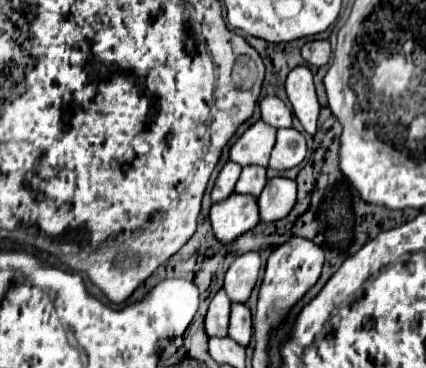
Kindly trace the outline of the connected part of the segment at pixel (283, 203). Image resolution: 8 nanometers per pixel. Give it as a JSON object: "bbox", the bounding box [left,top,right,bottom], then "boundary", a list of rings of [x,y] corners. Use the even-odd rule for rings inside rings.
{"bbox":[259,177,297,223],"boundary":[[[273,177],[259,197],[259,215],[265,223],[285,219],[297,201],[297,185],[287,177]]]}

